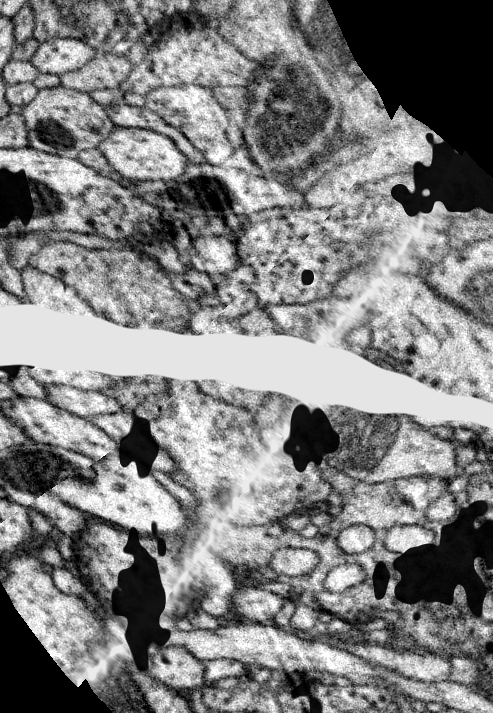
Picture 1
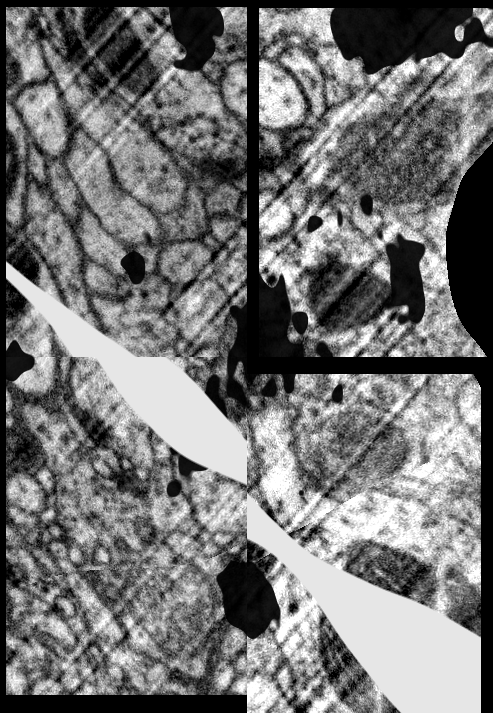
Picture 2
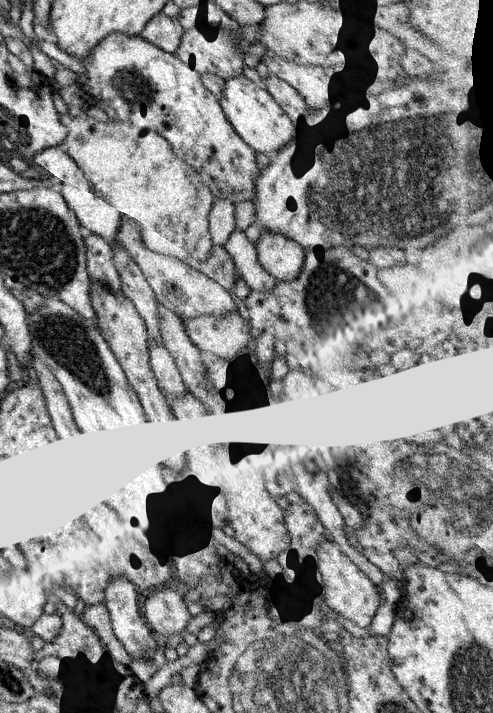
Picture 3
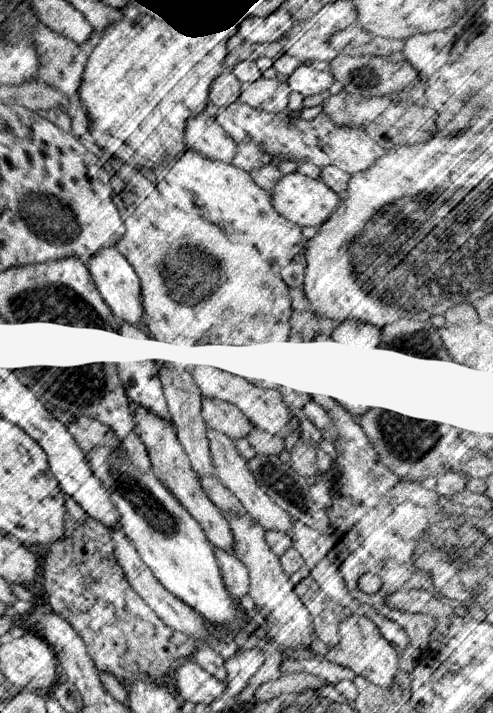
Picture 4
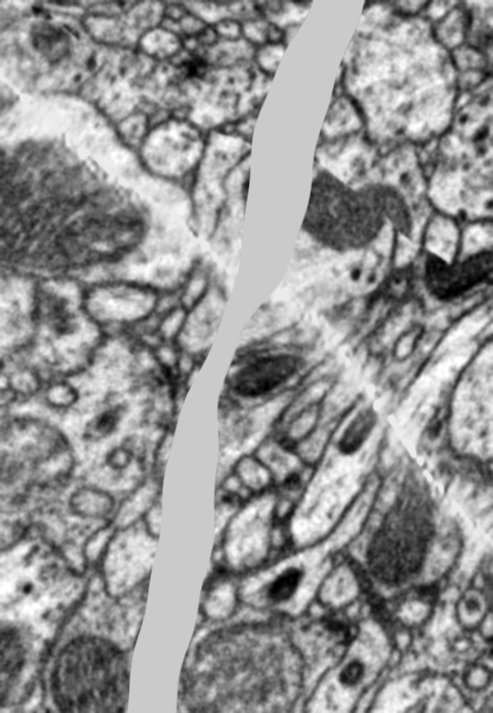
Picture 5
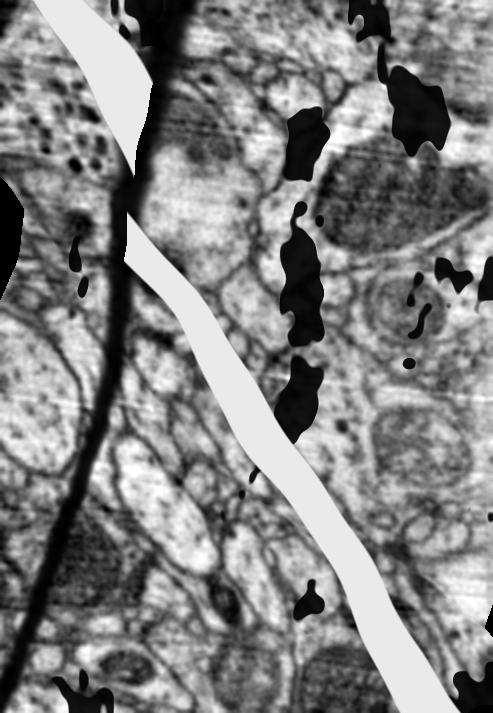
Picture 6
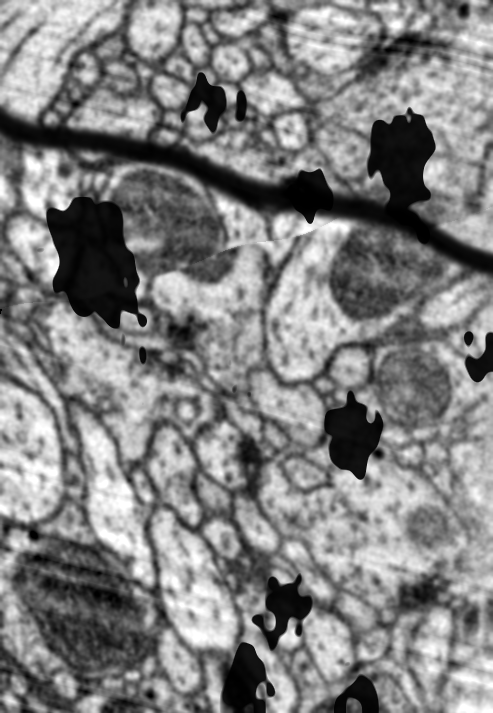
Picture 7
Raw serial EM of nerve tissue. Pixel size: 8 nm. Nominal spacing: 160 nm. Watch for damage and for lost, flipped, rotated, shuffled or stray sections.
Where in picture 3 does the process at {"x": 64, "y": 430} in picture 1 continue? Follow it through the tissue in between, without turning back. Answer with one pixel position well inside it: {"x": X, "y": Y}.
{"x": 122, "y": 331}

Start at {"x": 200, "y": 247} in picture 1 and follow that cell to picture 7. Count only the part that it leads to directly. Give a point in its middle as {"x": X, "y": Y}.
{"x": 350, "y": 368}

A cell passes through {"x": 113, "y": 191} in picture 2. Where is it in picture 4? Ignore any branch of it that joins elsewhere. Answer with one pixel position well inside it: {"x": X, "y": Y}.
{"x": 265, "y": 409}

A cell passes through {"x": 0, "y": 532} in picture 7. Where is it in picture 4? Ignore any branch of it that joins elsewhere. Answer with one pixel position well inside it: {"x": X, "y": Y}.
{"x": 14, "y": 563}

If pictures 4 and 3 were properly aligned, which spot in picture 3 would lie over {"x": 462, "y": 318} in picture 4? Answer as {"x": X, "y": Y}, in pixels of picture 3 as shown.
{"x": 402, "y": 270}

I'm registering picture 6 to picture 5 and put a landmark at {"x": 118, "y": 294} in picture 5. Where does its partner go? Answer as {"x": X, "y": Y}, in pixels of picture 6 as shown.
{"x": 326, "y": 269}

